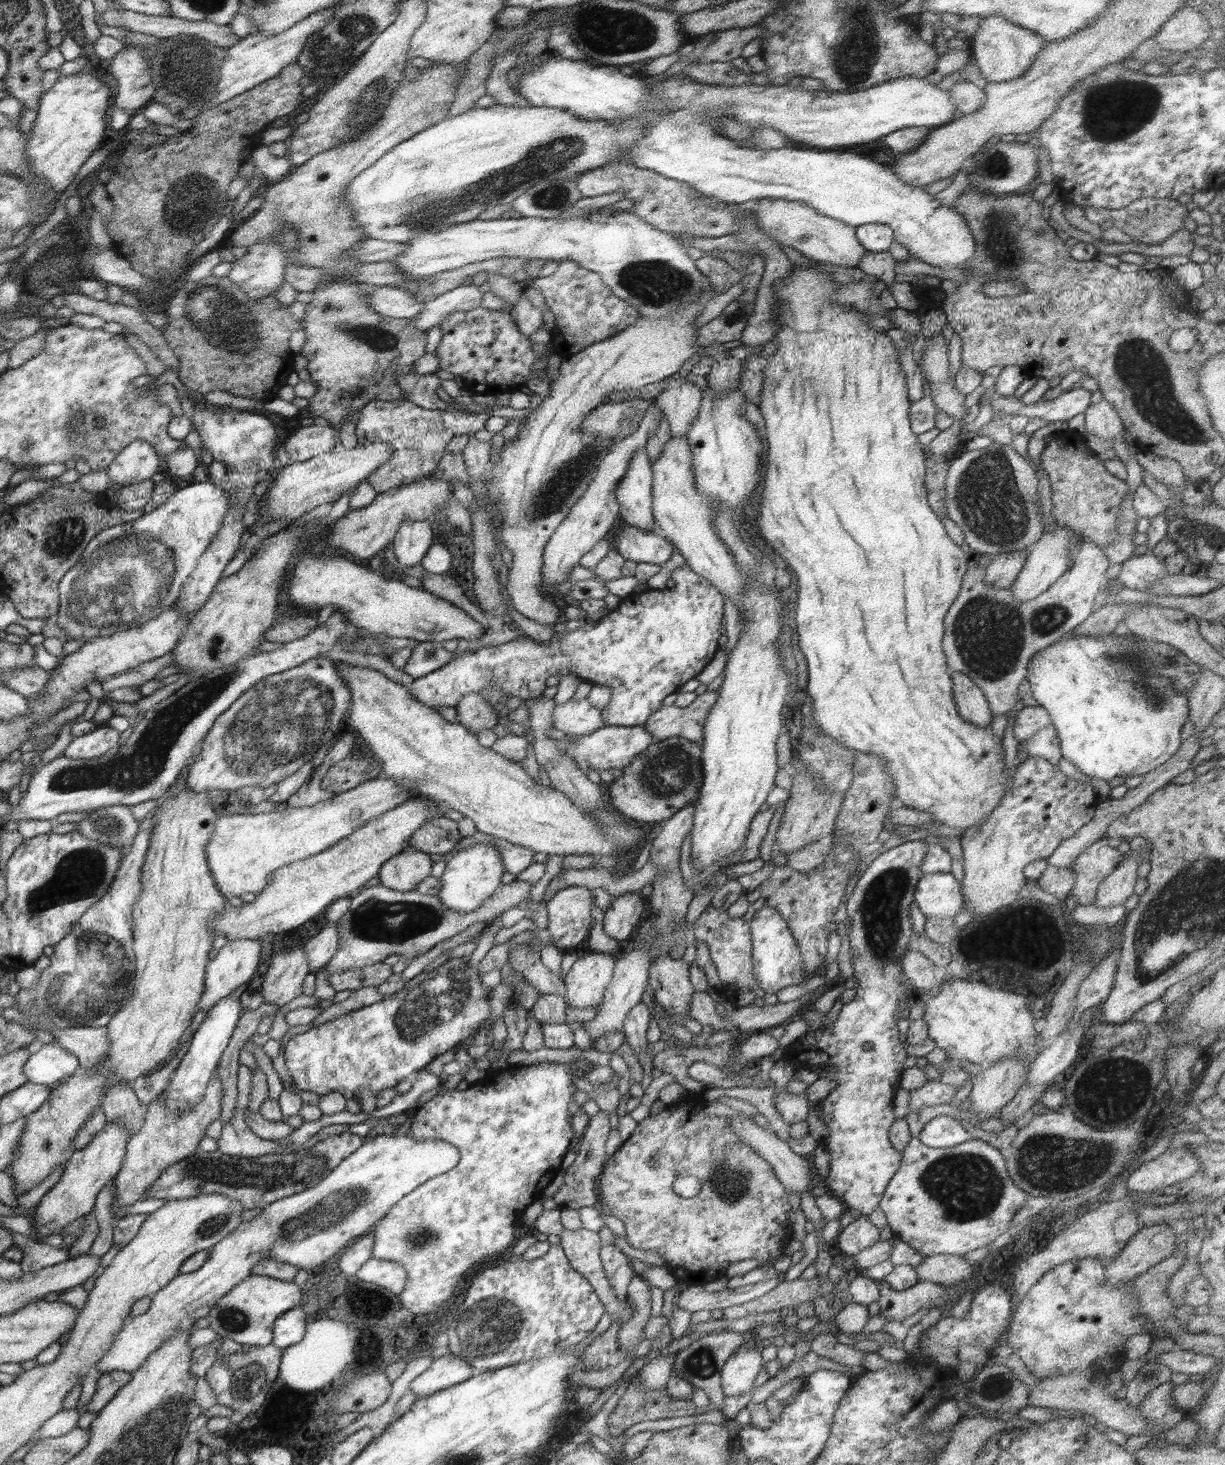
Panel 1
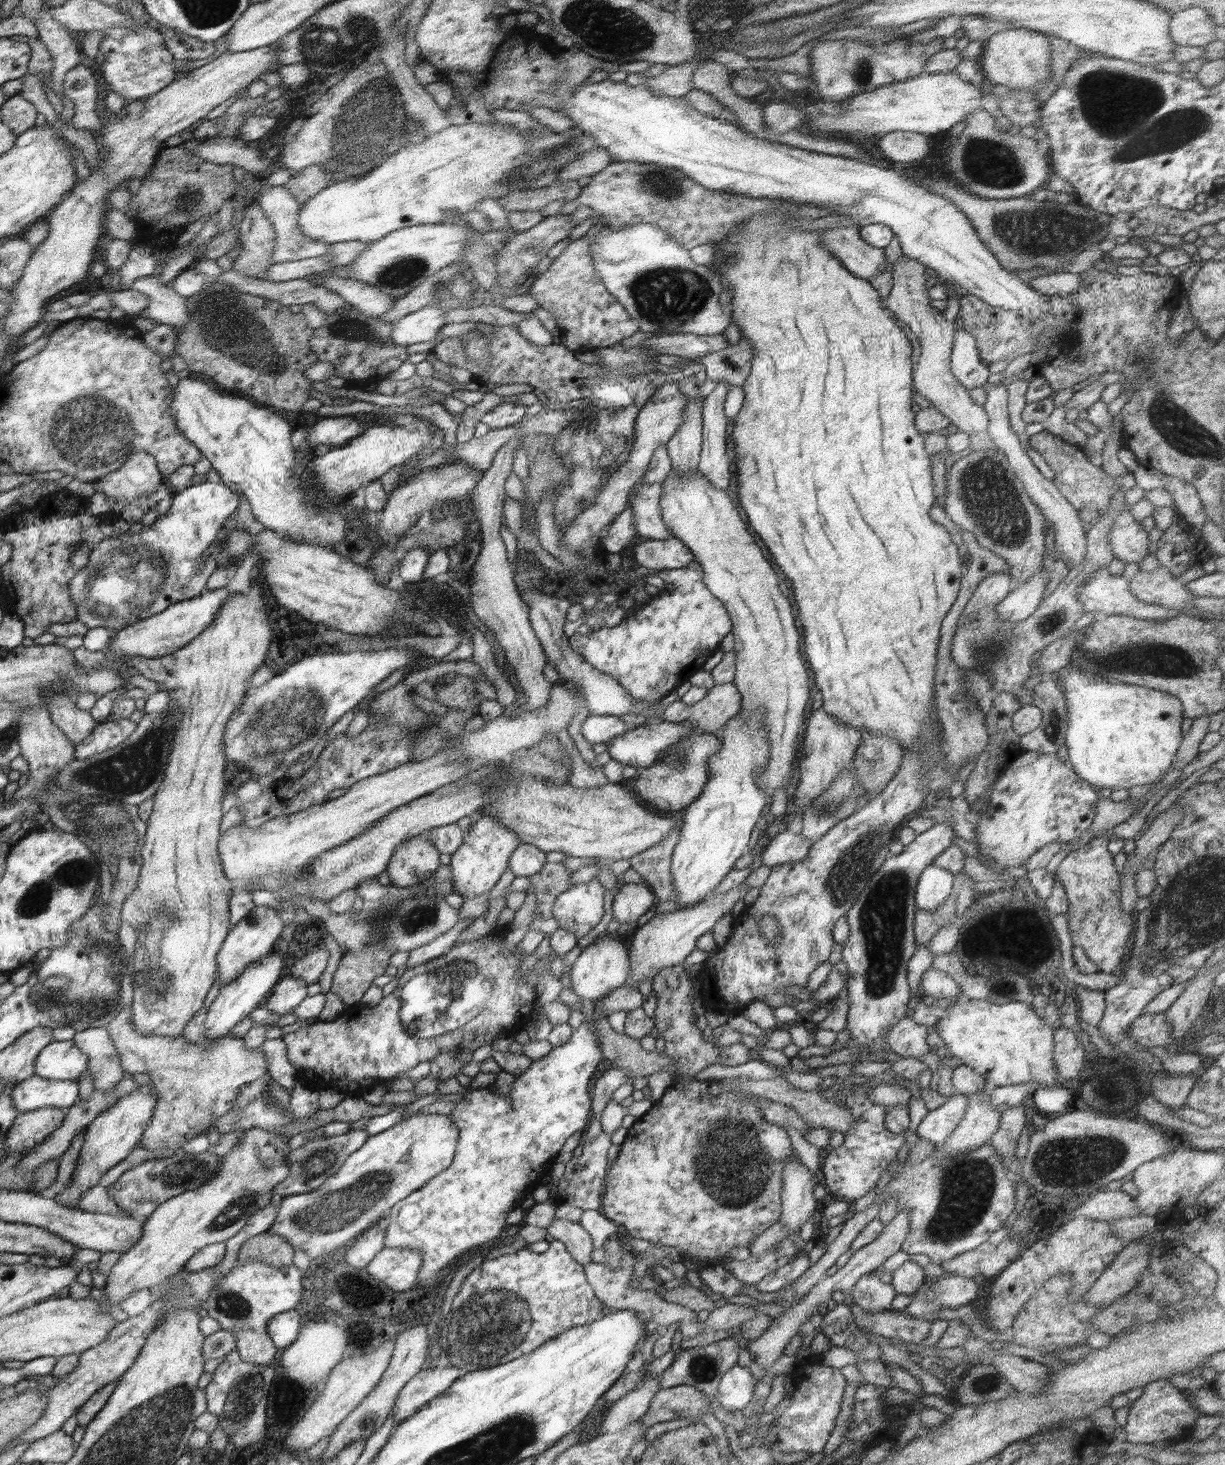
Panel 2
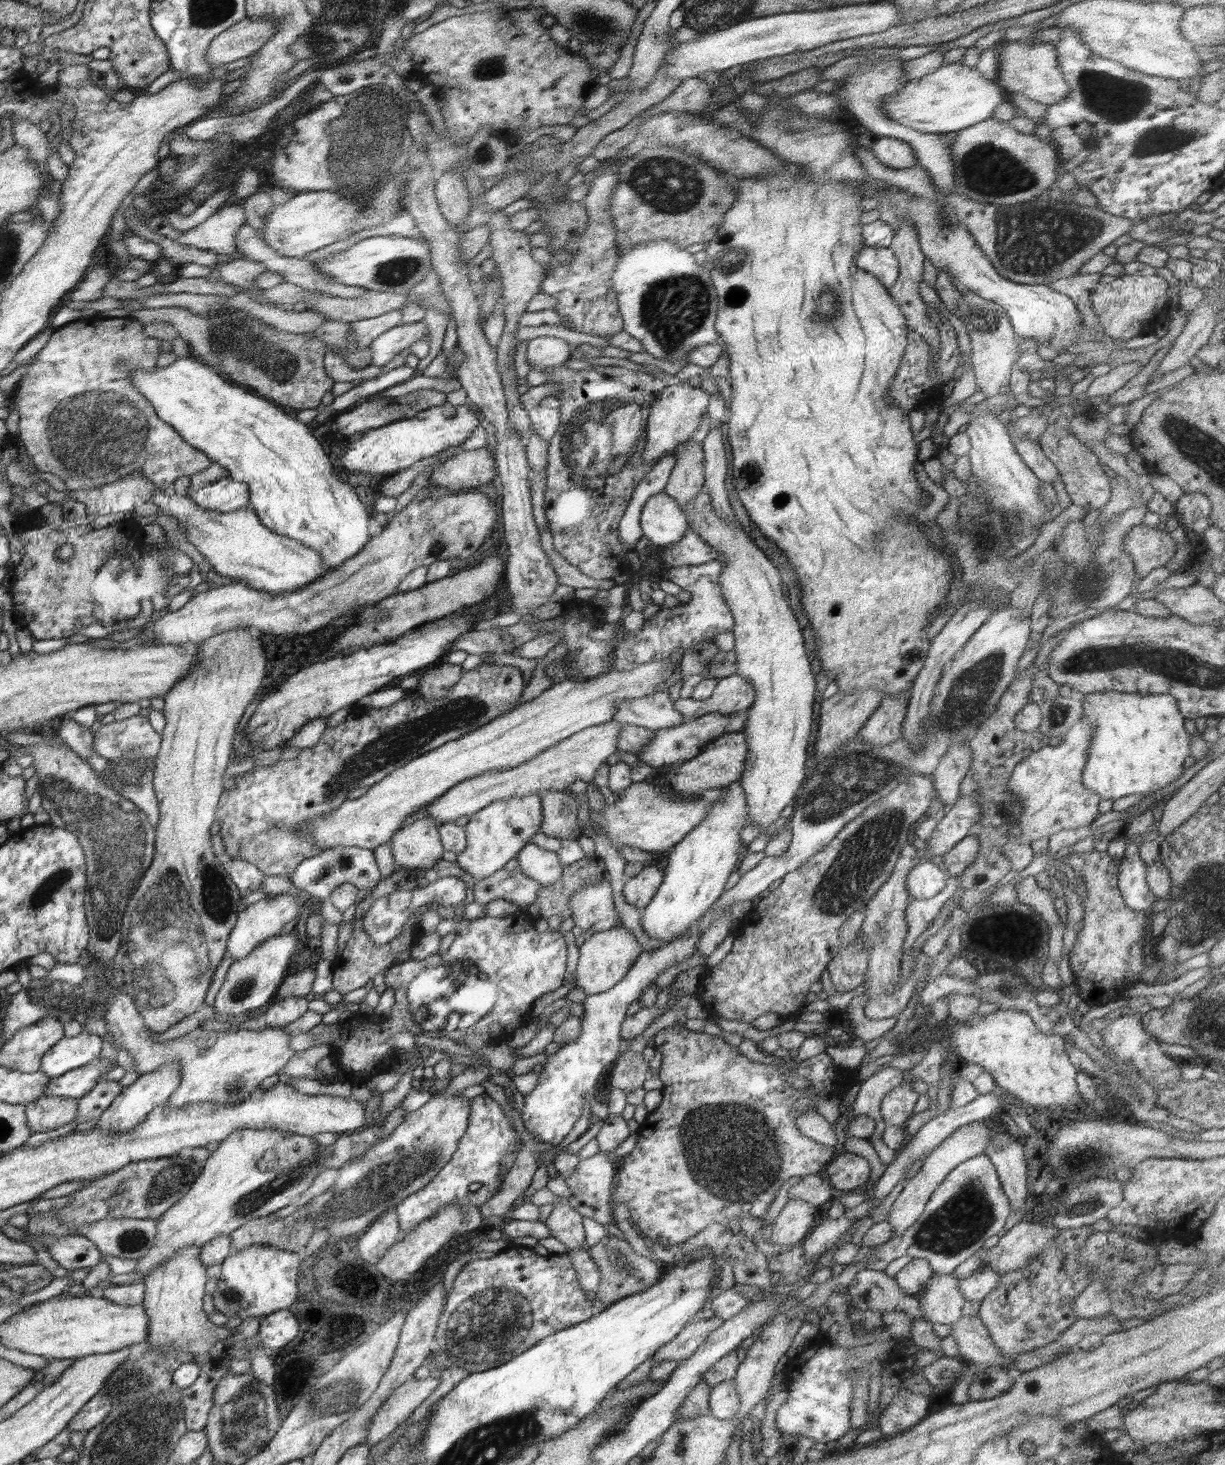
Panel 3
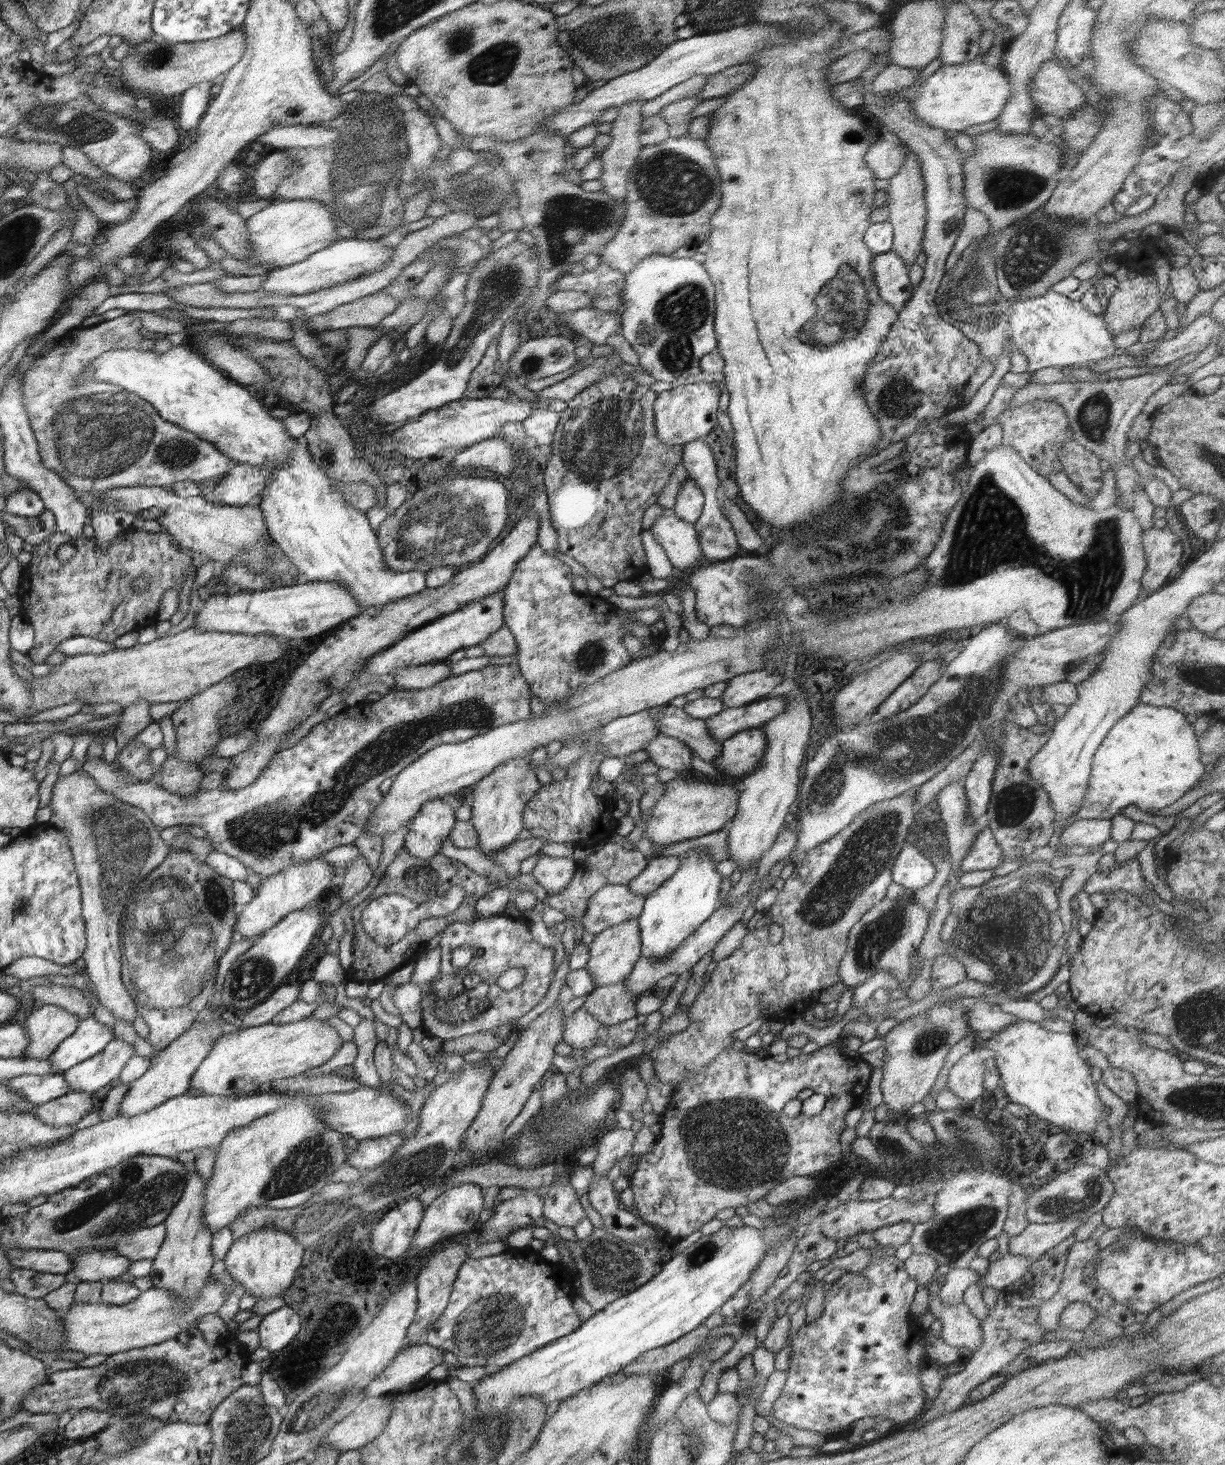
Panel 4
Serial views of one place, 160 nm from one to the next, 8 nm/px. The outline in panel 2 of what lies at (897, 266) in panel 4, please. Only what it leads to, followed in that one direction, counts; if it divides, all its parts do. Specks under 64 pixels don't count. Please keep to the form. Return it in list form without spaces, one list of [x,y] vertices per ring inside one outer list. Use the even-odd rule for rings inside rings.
[[[859,227],[828,228],[821,232],[826,250],[856,278],[867,280],[885,271],[884,249],[874,248],[862,240]]]

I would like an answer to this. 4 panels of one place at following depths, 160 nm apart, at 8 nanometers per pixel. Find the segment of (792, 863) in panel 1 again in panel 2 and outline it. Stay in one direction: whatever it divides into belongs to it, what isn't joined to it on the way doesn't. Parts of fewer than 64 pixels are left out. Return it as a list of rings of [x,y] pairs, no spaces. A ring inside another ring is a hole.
[[[785,831],[772,838],[765,849],[762,849],[762,862],[766,866],[776,866],[800,862],[806,858],[812,846],[809,838],[800,834]]]

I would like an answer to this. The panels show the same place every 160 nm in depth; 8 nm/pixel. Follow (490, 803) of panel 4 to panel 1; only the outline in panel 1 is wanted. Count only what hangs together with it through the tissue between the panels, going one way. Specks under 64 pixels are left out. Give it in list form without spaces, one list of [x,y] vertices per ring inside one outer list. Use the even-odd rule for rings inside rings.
[[[479,842],[470,848],[463,848],[446,860],[445,871],[439,878],[441,888],[437,897],[441,903],[456,912],[473,912],[485,904],[502,885],[505,865],[497,848],[489,842]]]

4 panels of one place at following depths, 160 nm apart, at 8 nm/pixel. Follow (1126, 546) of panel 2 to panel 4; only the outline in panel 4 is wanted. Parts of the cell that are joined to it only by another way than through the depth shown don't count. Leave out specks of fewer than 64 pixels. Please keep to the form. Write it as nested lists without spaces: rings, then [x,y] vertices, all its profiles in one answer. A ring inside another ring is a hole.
[[[1168,527],[1142,531],[1142,547],[1146,555],[1146,572],[1141,584],[1148,592],[1155,593],[1166,586],[1166,580],[1173,578],[1182,562],[1183,547],[1179,536]]]

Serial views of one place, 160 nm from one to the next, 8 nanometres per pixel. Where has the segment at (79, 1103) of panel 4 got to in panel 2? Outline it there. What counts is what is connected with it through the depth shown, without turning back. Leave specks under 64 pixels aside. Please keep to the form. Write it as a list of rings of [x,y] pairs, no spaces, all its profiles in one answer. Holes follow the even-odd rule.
[[[54,1107],[18,1113],[4,1141],[6,1156],[10,1152],[24,1154],[42,1143],[60,1126],[65,1116],[64,1109]]]

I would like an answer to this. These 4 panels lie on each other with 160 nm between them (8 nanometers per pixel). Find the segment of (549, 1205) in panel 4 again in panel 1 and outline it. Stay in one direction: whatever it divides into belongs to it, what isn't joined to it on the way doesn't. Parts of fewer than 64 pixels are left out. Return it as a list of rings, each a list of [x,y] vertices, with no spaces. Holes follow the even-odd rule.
[[[565,1228],[562,1231],[562,1234],[559,1234],[559,1237],[561,1240],[560,1245],[563,1248],[565,1255],[568,1257],[569,1263],[573,1266],[573,1269],[576,1270],[576,1272],[579,1272],[589,1284],[592,1285],[593,1291],[598,1295],[600,1302],[604,1305],[605,1312],[610,1314],[613,1323],[612,1327],[617,1328],[621,1326],[622,1322],[628,1322],[628,1319],[632,1317],[633,1304],[628,1298],[624,1299],[622,1302],[615,1293],[613,1286],[606,1278],[603,1262],[599,1255],[604,1242],[602,1242],[598,1233],[584,1228],[579,1229],[578,1231],[572,1231]]]

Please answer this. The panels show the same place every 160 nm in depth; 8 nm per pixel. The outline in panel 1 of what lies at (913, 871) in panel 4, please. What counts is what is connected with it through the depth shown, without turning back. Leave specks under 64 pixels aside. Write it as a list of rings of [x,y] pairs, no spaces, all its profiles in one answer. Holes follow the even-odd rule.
[[[934,872],[932,874],[923,874],[916,883],[913,894],[919,909],[926,917],[932,918],[950,918],[961,912],[963,907],[964,895],[961,891],[961,883],[952,873]]]

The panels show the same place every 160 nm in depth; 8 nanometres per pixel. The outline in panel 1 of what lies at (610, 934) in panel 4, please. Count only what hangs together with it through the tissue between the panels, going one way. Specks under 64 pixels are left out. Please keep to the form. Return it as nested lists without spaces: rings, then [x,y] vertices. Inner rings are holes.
[[[589,953],[576,960],[564,977],[565,1004],[574,1008],[597,1007],[613,977],[618,957],[610,953]]]

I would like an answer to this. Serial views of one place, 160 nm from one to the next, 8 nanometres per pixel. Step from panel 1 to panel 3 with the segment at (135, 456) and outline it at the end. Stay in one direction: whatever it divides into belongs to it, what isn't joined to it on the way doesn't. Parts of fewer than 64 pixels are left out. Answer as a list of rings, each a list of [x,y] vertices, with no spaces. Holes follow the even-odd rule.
[[[134,471],[125,477],[119,478],[110,484],[93,489],[67,490],[67,494],[74,500],[85,504],[88,517],[112,512],[128,514],[128,522],[136,519],[136,506],[149,502],[158,487],[143,475],[143,472]]]

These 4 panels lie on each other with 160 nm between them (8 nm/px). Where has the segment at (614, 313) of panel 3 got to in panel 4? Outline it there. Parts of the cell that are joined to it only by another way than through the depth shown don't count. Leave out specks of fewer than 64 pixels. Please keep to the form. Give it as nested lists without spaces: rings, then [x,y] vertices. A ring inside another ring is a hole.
[[[642,101],[628,102],[628,104],[617,108],[618,118],[610,124],[609,135],[612,137],[612,142],[610,142],[606,151],[597,155],[602,161],[601,173],[597,178],[601,182],[601,191],[616,201],[622,201],[622,198],[626,198],[628,173],[632,170],[634,162],[636,162],[643,148],[639,142],[641,124],[643,122],[640,107],[642,107]],[[601,260],[595,270],[586,270],[583,274],[578,273],[577,276],[571,272],[566,273],[558,277],[558,280],[552,284],[554,290],[558,291],[578,290],[585,292],[593,298],[591,308],[601,310],[601,312],[614,310],[615,314],[619,312],[619,306],[623,304],[620,292],[622,292],[624,285],[625,274]]]

